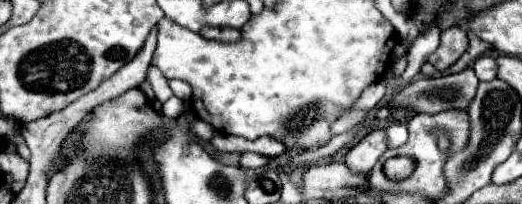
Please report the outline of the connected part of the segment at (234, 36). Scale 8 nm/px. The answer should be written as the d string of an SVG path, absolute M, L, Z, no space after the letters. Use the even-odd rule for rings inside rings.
M209 27L201 35L215 39L215 41L221 41L221 43L235 43L235 41L241 39L241 31L237 31L237 29L233 31L233 29L213 29L213 27Z

